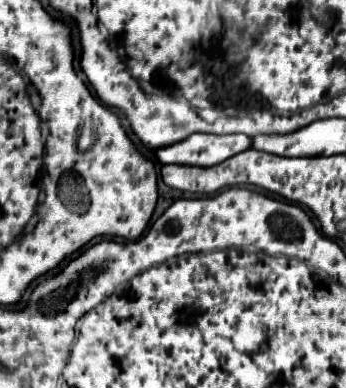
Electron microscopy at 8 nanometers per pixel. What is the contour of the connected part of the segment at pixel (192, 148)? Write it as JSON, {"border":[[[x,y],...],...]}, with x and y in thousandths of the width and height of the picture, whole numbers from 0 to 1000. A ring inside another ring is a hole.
{"border":[[[564,343],[506,379],[465,379],[454,410],[471,425],[564,425],[564,430],[616,430],[650,410],[714,389],[725,379],[725,353],[714,348],[587,348]]]}

